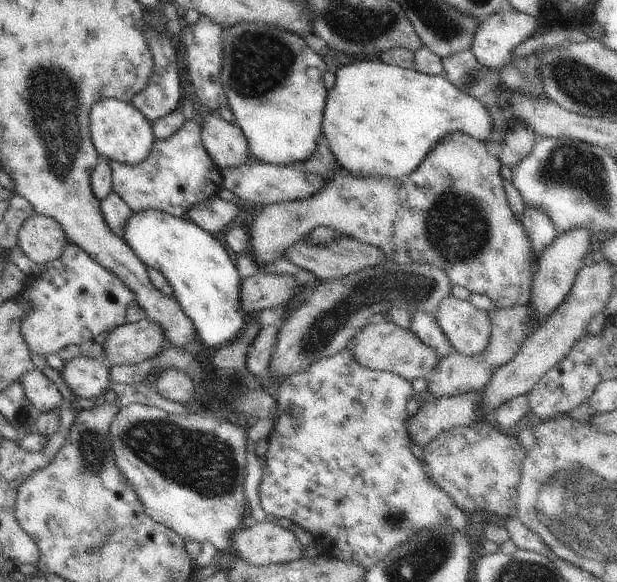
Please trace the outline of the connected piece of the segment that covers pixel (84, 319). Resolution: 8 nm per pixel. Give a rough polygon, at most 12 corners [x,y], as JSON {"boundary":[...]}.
{"boundary":[[67,243],[18,296],[46,357],[126,323],[135,292]]}

